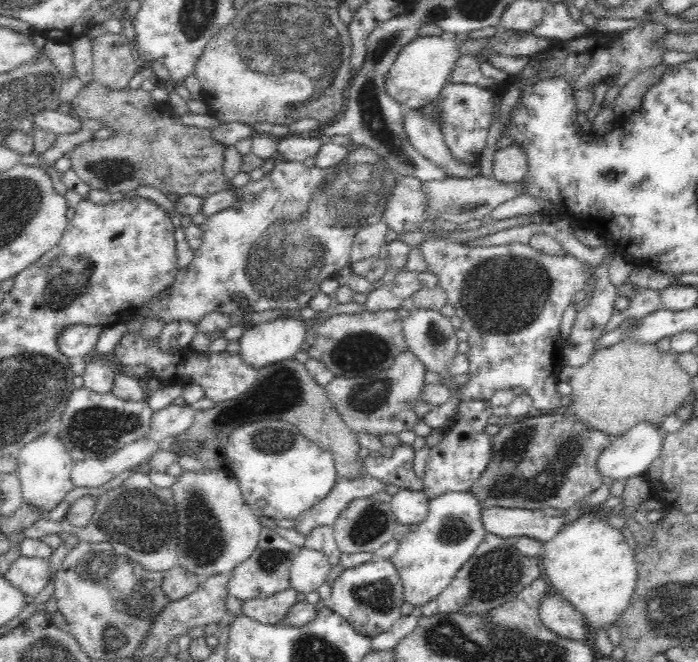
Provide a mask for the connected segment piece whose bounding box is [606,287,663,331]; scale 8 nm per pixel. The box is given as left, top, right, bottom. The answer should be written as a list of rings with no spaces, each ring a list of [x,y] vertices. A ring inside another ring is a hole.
[[[643,287],[634,288],[634,296],[632,296],[632,300],[629,302],[629,307],[626,310],[622,310],[622,312],[613,312],[610,320],[608,320],[608,324],[606,324],[606,330],[614,329],[627,318],[640,319],[644,315],[662,307],[659,290]]]

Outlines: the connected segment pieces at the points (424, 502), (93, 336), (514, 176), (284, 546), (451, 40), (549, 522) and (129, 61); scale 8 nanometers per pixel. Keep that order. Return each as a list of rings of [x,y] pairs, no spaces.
[[[400,489],[393,495],[390,503],[397,522],[411,525],[426,520],[429,501],[422,491]]]
[[[82,324],[66,326],[57,337],[57,348],[68,359],[82,358],[91,356],[94,346],[97,344],[101,326],[88,326]]]
[[[513,143],[494,153],[492,176],[500,182],[520,182],[527,173],[528,167],[524,147]]]
[[[262,527],[256,542],[256,548],[250,552],[246,560],[234,566],[229,574],[227,592],[239,600],[250,598],[268,598],[280,590],[290,587],[290,567],[300,549],[286,541],[274,529]]]
[[[441,34],[440,36],[419,36],[415,38],[410,44],[406,44],[402,50],[398,53],[394,64],[390,67],[388,74],[386,75],[386,88],[388,94],[405,109],[420,109],[426,107],[432,102],[435,102],[440,94],[440,91],[444,88],[444,85],[449,82],[449,76],[460,58],[461,52],[459,46],[468,39],[471,39],[465,35],[458,34]]]
[[[482,507],[480,519],[487,533],[508,539],[531,536],[544,543],[554,538],[567,522],[562,517],[545,516],[541,510],[506,507]]]
[[[107,33],[91,42],[96,81],[114,90],[128,87],[130,78],[143,66],[130,44],[123,33]]]

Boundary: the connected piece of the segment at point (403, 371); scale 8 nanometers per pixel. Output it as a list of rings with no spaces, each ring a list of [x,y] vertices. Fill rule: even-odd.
[[[408,349],[396,357],[394,366],[387,370],[380,370],[375,375],[367,377],[335,378],[324,387],[331,406],[338,412],[342,421],[358,436],[362,434],[380,437],[384,434],[398,436],[406,430],[414,431],[424,418],[418,417],[415,404],[420,402],[420,394],[425,386],[427,371]]]

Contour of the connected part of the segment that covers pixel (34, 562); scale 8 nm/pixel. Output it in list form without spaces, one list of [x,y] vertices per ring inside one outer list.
[[[20,555],[9,566],[3,577],[12,586],[19,588],[30,597],[38,595],[46,586],[49,561],[37,556]]]

